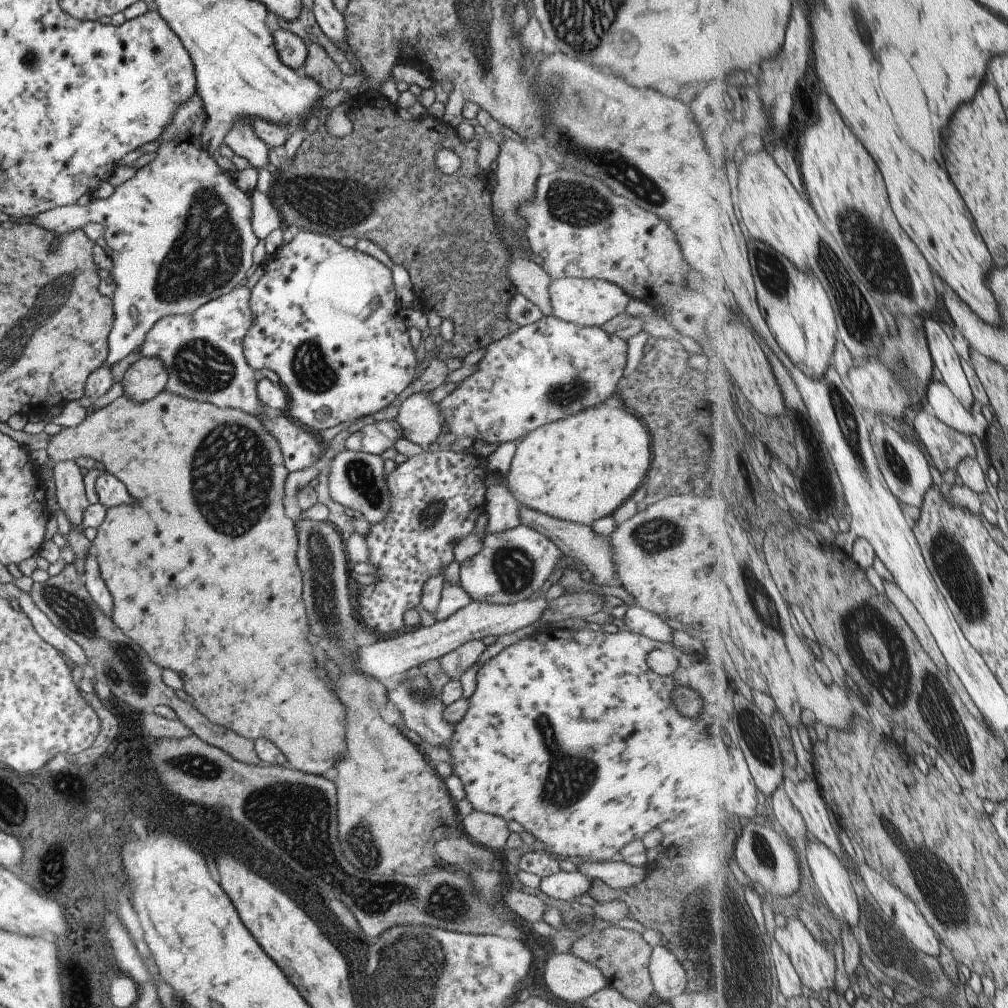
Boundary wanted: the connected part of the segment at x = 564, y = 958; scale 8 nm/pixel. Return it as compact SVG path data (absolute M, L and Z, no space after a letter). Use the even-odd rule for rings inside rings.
M554 953L544 968L548 996L579 1006L582 1000L606 986L604 974L570 953Z

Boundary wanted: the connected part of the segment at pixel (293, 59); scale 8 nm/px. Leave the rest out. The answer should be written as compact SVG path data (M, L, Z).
M282 28L274 32L274 40L282 64L288 66L290 70L302 73L307 58L307 44L304 44L299 35L293 31Z

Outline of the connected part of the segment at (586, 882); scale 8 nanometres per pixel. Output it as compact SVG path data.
M560 871L554 876L541 879L540 890L546 896L570 902L588 894L590 884L592 884L592 878L584 876L580 871Z

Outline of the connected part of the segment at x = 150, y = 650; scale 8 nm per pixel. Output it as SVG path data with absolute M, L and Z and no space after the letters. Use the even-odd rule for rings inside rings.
M163 390L146 402L132 402L128 396L120 396L104 408L96 409L76 428L64 427L48 442L45 449L50 462L55 466L70 459L88 456L103 464L103 471L118 478L126 487L131 500L114 508L107 508L106 516L97 529L93 540L95 554L102 580L113 598L111 619L124 634L143 648L149 660L163 669L174 670L184 677L184 691L194 700L196 707L212 724L230 728L239 736L253 741L257 738L271 740L286 756L292 768L306 774L324 777L324 773L346 756L346 708L334 696L329 683L321 675L313 654L313 645L308 640L311 634L304 609L303 578L297 561L299 542L295 522L284 511L286 478L289 470L284 465L279 442L262 426L258 417L243 410L218 408L208 402L188 400Z

